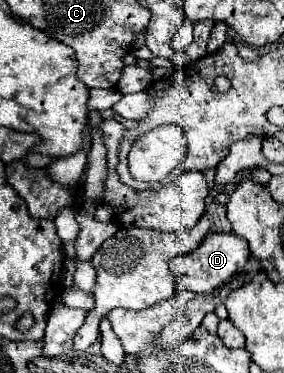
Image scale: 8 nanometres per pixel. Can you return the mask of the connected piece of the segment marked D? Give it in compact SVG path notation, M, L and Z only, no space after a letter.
M208 234L200 248L196 248L194 252L174 258L170 262L172 274L178 280L180 286L184 286L186 290L194 292L194 294L210 294L212 290L216 290L218 286L222 286L224 282L228 282L248 260L250 250L246 240L234 236L234 234Z

